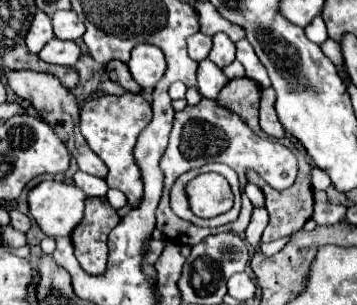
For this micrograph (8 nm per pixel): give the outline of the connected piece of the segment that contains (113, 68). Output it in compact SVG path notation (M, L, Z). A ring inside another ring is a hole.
M111 60L111 62L107 62L107 66L105 66L105 70L107 70L107 78L109 80L113 80L115 84L119 84L119 86L123 86L127 92L139 92L141 88L139 88L139 84L129 76L129 68L127 68L127 64L125 62L119 62L119 60Z

